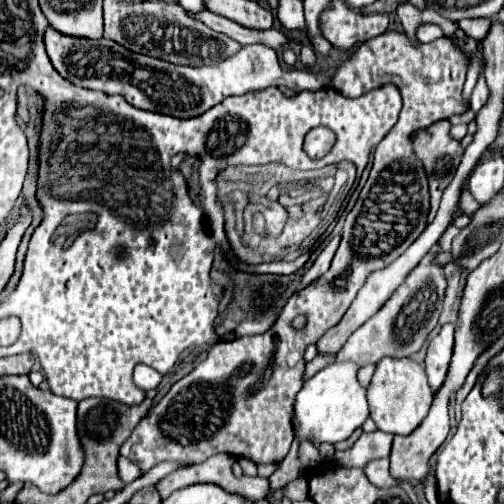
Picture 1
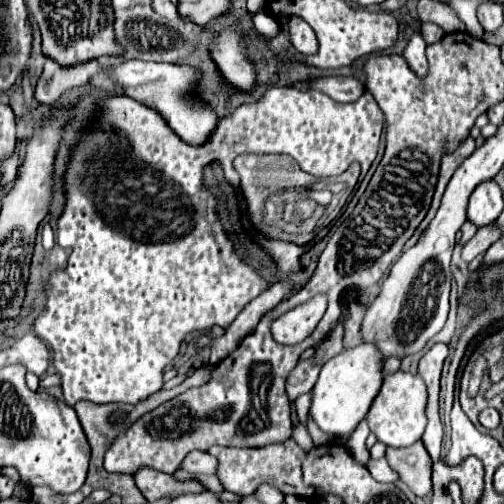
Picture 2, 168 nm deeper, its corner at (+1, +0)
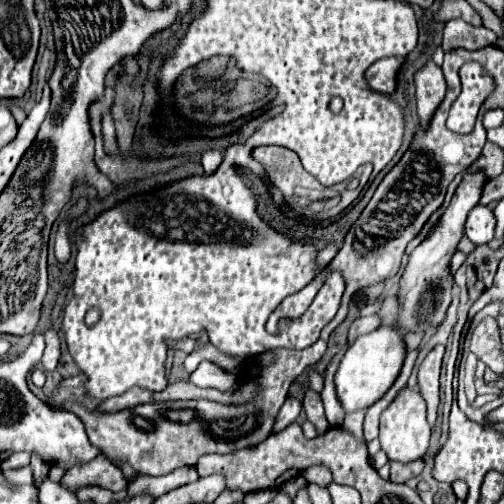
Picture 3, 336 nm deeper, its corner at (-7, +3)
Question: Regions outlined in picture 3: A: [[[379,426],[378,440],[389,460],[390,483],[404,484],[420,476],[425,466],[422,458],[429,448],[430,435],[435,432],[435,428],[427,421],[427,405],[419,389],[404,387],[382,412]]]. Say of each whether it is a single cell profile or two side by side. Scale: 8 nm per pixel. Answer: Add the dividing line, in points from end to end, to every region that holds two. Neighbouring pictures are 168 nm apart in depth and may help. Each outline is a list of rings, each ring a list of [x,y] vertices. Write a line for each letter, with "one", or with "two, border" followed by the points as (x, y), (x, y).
A: two, border (421, 459), (407, 463), (399, 461), (389, 462)

